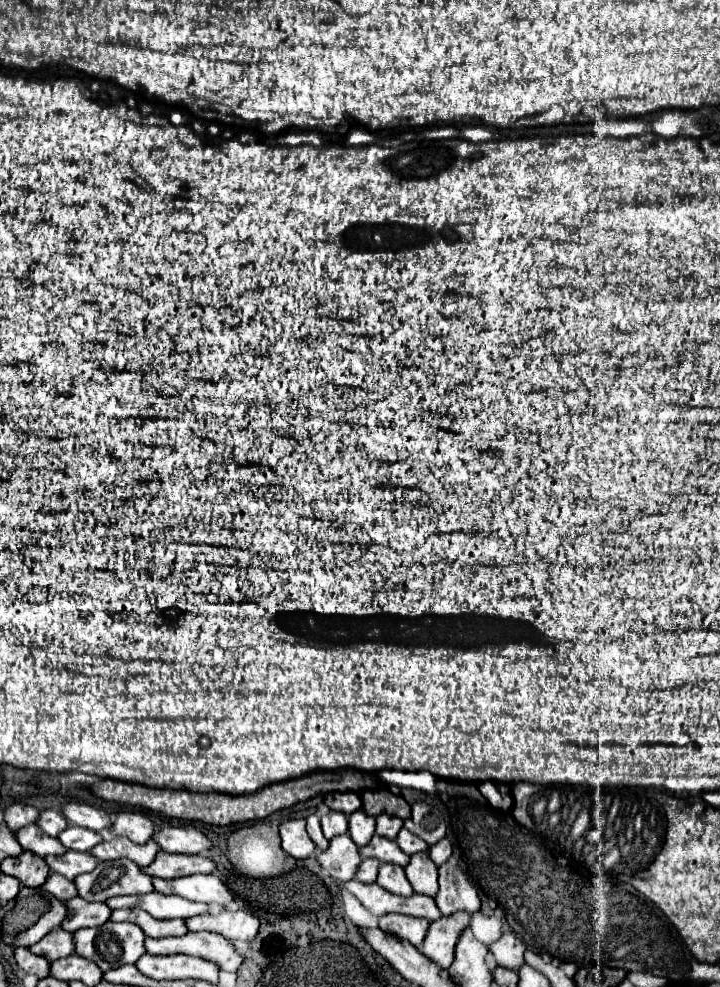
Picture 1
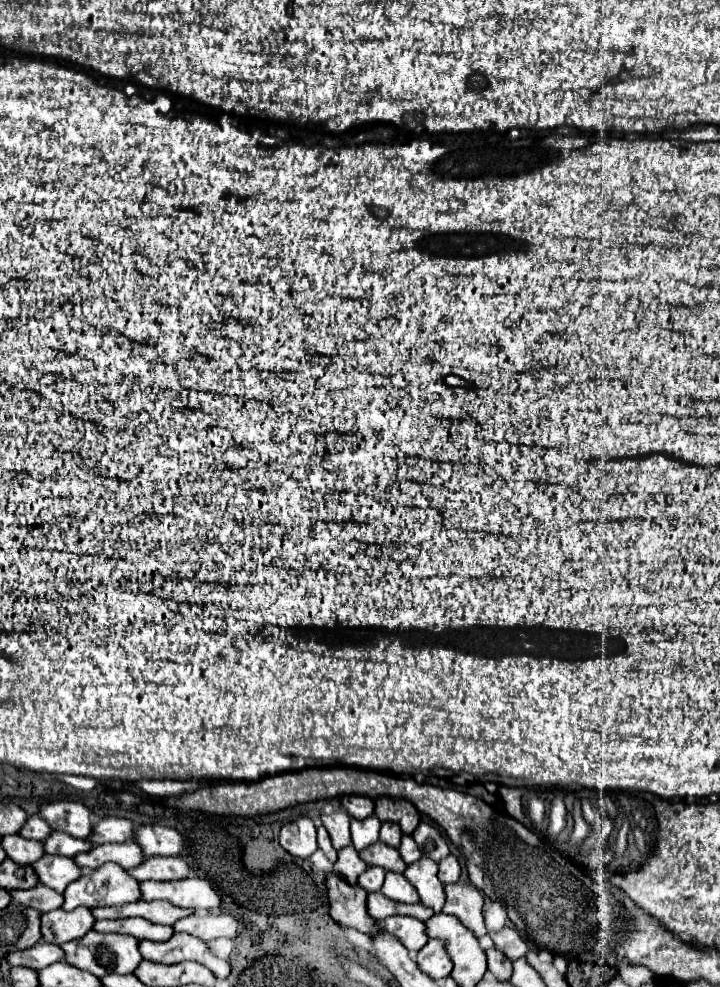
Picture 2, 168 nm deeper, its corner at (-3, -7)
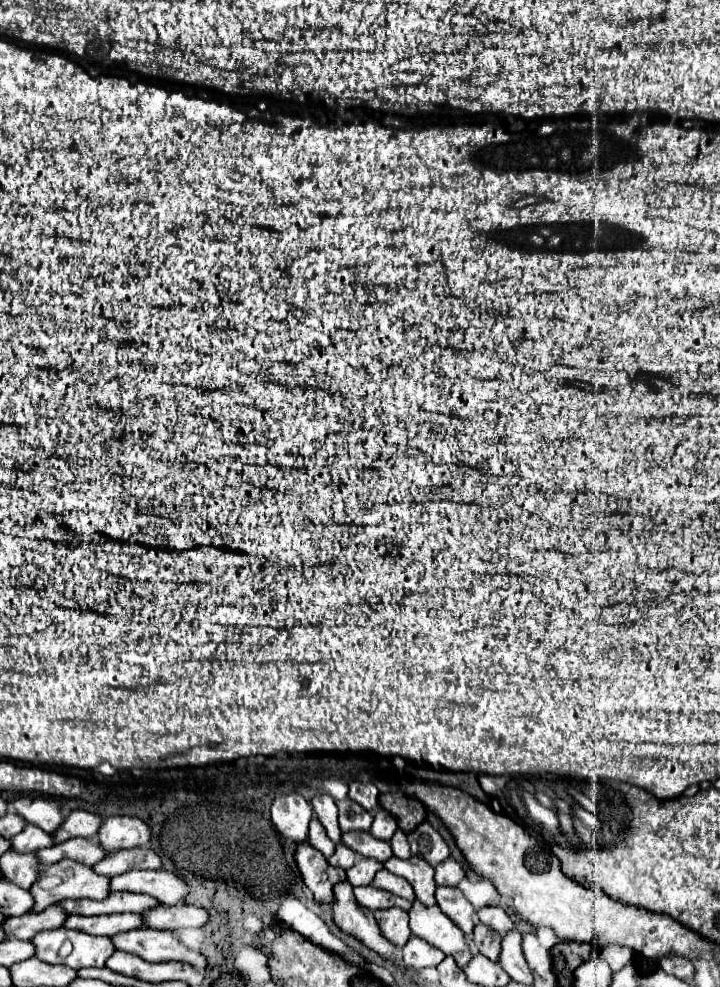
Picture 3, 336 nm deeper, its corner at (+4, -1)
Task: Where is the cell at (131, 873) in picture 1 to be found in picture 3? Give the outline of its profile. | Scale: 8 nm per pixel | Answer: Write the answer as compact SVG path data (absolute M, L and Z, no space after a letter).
M59 861L55 865L49 865L45 869L41 869L37 881L31 885L29 893L33 895L35 905L31 907L33 913L39 913L43 909L47 909L53 903L59 903L63 899L95 899L101 901L109 895L109 877L101 877L97 873L93 873L93 867L89 865L81 865L77 861Z

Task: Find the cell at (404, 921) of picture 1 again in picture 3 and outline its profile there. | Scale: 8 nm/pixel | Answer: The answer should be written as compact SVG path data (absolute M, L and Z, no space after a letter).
M391 907L391 909L383 909L383 911L375 911L375 919L381 927L383 937L387 941L391 941L395 947L403 947L409 941L411 929L409 929L407 911L399 909L399 907Z

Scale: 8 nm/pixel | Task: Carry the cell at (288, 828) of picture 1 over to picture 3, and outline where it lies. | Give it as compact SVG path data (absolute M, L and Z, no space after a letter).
M299 793L281 795L271 805L273 825L283 837L293 839L295 843L301 843L307 839L307 827L309 827L311 815L313 815L311 805Z

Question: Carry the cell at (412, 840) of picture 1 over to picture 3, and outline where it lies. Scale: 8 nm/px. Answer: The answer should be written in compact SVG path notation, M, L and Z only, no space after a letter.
M397 829L397 833L391 837L389 843L391 843L391 849L393 849L393 855L395 855L395 857L399 857L399 859L407 859L407 857L411 857L407 837L405 837L405 833L403 833L401 829Z

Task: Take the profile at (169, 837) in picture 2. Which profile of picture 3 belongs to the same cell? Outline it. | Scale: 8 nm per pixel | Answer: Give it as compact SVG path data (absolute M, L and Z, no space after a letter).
M129 815L107 817L97 833L97 843L107 851L141 847L147 845L149 839L151 839L149 827L141 819Z

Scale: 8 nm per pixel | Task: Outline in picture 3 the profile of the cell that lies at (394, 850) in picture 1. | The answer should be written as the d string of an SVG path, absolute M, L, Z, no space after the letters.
M347 831L341 835L341 841L355 853L377 859L379 863L385 863L393 857L391 845L387 841L377 841L369 831Z

